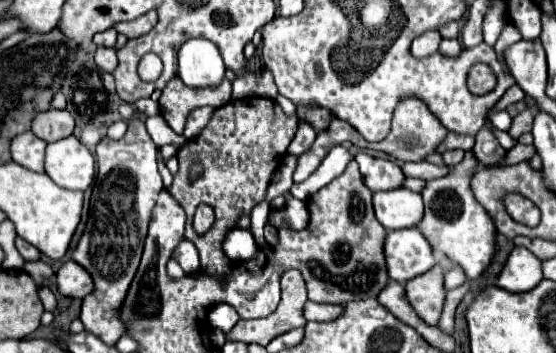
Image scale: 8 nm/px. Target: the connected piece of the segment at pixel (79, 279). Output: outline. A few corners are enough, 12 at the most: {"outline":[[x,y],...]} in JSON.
{"outline":[[68,261],[56,273],[58,291],[86,297],[94,291],[88,271]]}

